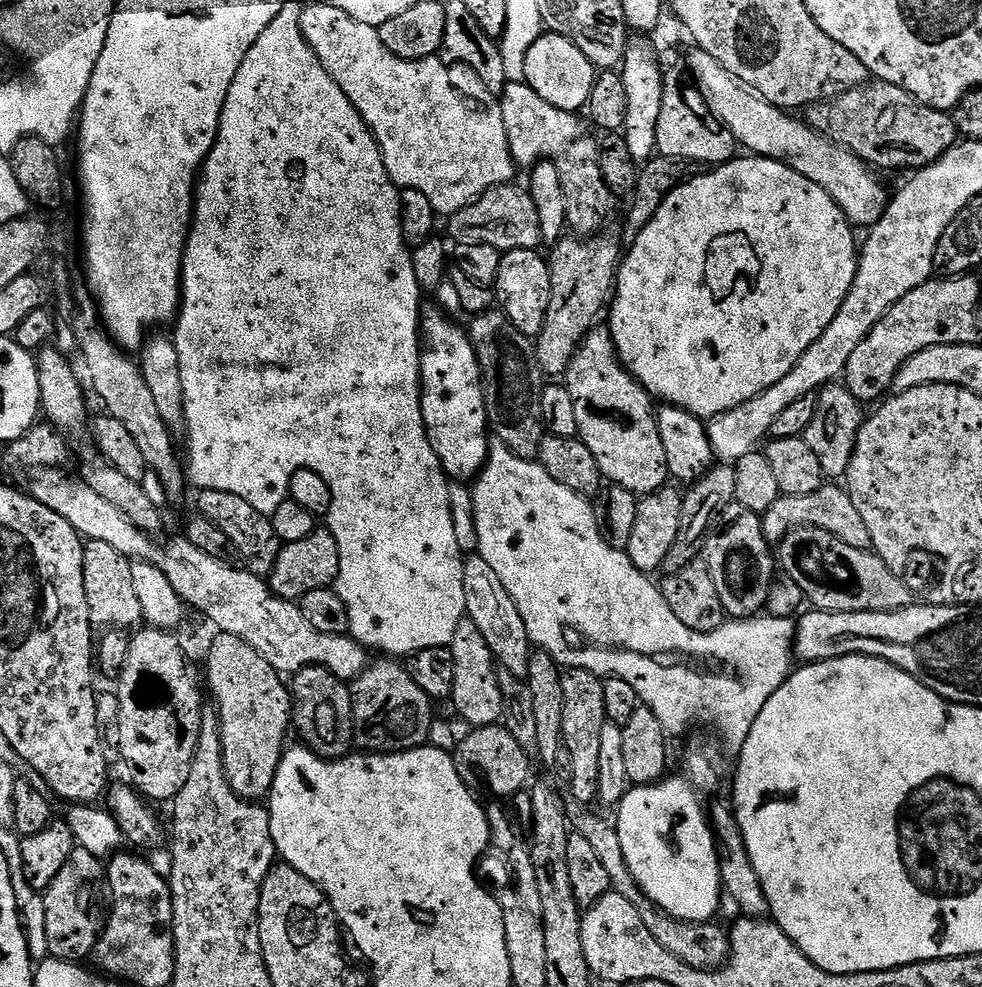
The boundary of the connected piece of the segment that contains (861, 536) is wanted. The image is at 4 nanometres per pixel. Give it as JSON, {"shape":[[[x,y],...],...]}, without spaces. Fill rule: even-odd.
{"shape":[[[825,483],[825,488],[816,488],[813,492],[804,492],[801,496],[788,496],[781,494],[762,514],[764,525],[764,538],[769,545],[779,545],[796,528],[821,528],[829,536],[846,542],[846,546],[854,546],[858,550],[872,548],[870,530],[866,530],[866,522],[862,522],[862,514],[854,507],[854,502],[848,497],[847,491],[835,483]],[[840,487],[840,488],[836,488]]]}

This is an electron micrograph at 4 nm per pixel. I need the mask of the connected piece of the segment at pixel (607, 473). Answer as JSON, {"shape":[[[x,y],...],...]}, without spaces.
{"shape":[[[593,326],[584,336],[566,373],[568,397],[572,400],[571,419],[574,428],[577,428],[575,431],[579,440],[590,446],[590,454],[594,454],[594,462],[598,462],[601,477],[609,485],[617,484],[630,490],[637,498],[643,498],[665,487],[670,480],[666,450],[662,450],[662,438],[658,438],[654,400],[649,389],[643,388],[620,361],[618,344],[612,338],[611,327],[600,327]]]}

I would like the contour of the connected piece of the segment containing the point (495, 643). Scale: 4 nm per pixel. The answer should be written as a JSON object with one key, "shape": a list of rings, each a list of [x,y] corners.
{"shape":[[[472,554],[464,561],[464,589],[466,590],[466,616],[473,620],[484,636],[494,660],[505,672],[520,679],[527,679],[529,662],[532,655],[532,643],[526,633],[525,622],[515,606],[514,600],[502,585],[498,574],[491,569],[483,556]]]}

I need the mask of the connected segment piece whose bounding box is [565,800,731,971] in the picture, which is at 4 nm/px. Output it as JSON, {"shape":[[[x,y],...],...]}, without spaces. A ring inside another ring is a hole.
{"shape":[[[573,800],[565,805],[566,821],[568,821],[571,831],[591,843],[608,873],[611,891],[621,895],[622,898],[626,899],[626,902],[630,902],[634,906],[636,916],[646,926],[646,930],[653,935],[654,940],[660,946],[665,947],[668,953],[674,954],[680,961],[694,966],[695,969],[709,971],[721,967],[727,961],[731,952],[731,937],[729,933],[725,929],[723,931],[716,925],[716,922],[704,921],[702,923],[689,924],[678,921],[657,908],[638,884],[634,882],[634,875],[630,874],[630,870],[626,866],[626,858],[622,854],[622,846],[618,839],[615,825],[609,819],[608,821],[601,820],[592,811],[594,810],[587,805]]]}

